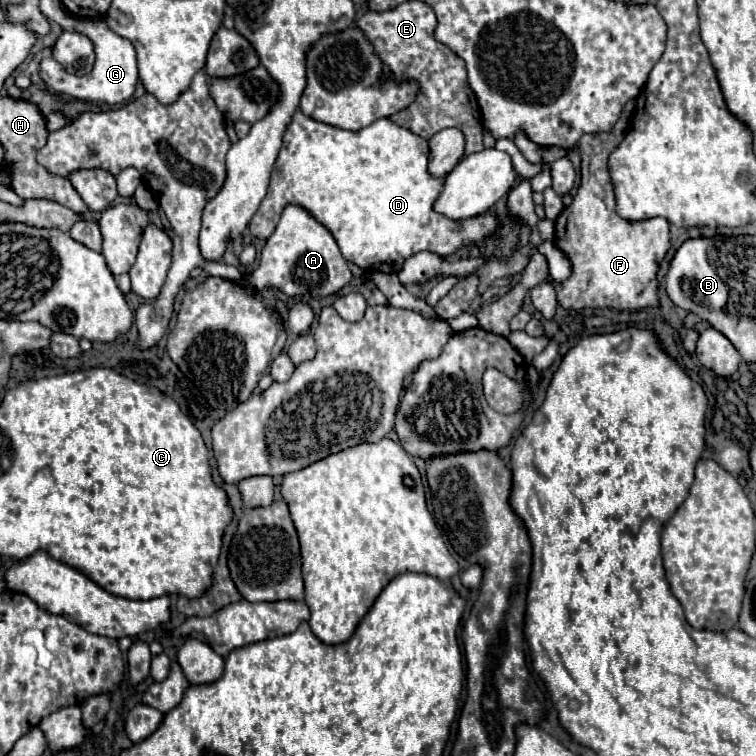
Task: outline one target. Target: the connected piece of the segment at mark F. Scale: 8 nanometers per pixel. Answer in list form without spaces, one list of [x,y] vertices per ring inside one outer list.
[[[625,105],[619,121],[613,125],[609,133],[595,133],[587,135],[583,141],[579,141],[581,151],[581,185],[577,189],[577,195],[573,197],[573,203],[561,211],[561,215],[555,219],[555,239],[553,243],[567,255],[571,261],[571,277],[561,281],[557,291],[557,301],[563,309],[619,309],[619,311],[633,311],[633,309],[647,309],[647,307],[659,307],[659,281],[657,281],[657,269],[659,263],[665,259],[671,243],[669,243],[669,223],[665,219],[647,219],[641,223],[627,223],[613,211],[613,187],[609,183],[607,173],[607,157],[617,143],[625,137],[625,129],[629,123],[629,115],[635,105]]]

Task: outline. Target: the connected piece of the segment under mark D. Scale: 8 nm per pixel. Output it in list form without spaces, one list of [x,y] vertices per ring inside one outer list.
[[[297,111],[285,131],[283,147],[271,173],[269,191],[261,201],[257,213],[249,221],[249,231],[257,239],[269,239],[281,217],[281,211],[287,205],[299,205],[329,229],[341,249],[341,255],[347,261],[365,271],[377,267],[377,271],[381,273],[399,273],[405,259],[419,251],[431,251],[439,257],[447,257],[467,243],[483,243],[485,237],[497,227],[495,215],[485,213],[477,219],[465,219],[465,223],[453,223],[451,219],[437,215],[433,211],[433,199],[437,199],[437,195],[441,193],[443,179],[435,179],[429,175],[427,155],[429,145],[425,139],[417,139],[417,135],[405,131],[403,127],[397,127],[389,119],[379,119],[359,131],[345,131],[319,123]]]

